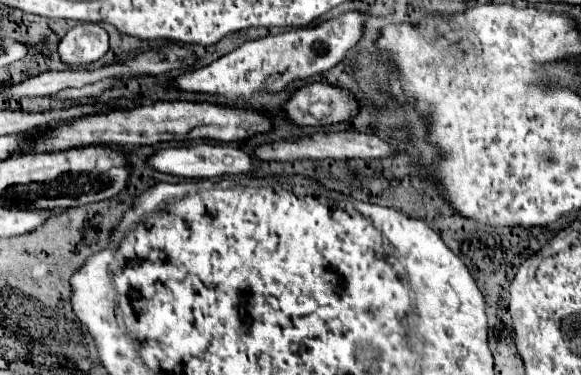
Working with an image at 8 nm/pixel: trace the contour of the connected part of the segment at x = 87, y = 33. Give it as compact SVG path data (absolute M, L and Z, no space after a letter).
M77 23L61 39L57 53L69 67L87 67L99 61L109 49L109 37L101 25Z

